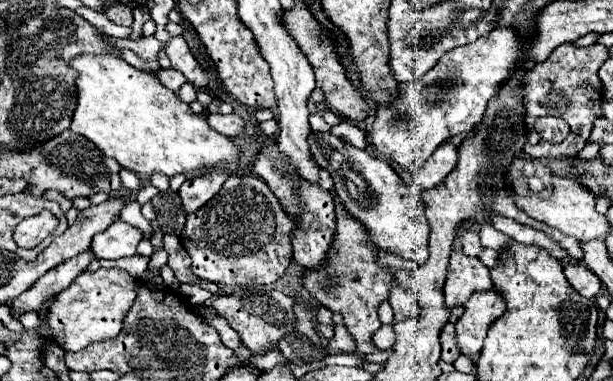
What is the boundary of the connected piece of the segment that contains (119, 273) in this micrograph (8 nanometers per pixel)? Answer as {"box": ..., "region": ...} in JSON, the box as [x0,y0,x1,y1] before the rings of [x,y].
{"box":[45,268,135,352],"region":[[[99,268],[97,272],[85,270],[71,282],[67,290],[55,296],[51,302],[45,322],[51,340],[65,352],[83,350],[91,342],[113,340],[121,332],[121,320],[135,300],[135,280],[119,268]]]}

